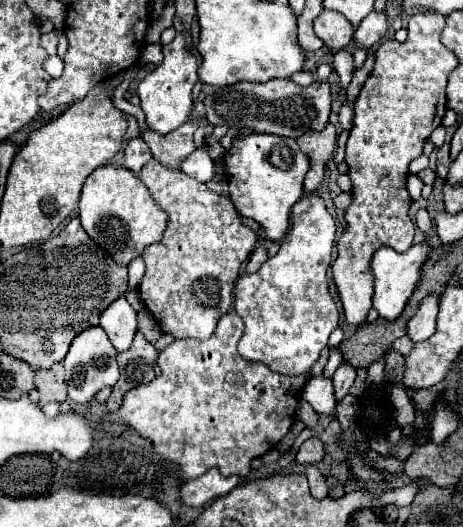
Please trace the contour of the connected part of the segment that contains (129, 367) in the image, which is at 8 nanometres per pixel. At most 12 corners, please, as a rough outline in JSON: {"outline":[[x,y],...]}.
{"outline":[[138,330],[116,356],[120,380],[106,400],[120,408],[128,390],[154,380],[158,350]]}

